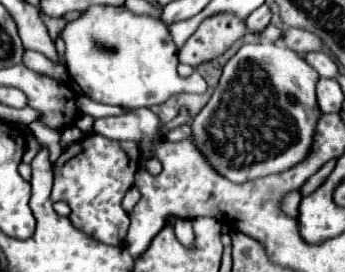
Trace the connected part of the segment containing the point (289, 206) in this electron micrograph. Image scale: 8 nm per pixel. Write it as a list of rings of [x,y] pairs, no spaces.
[[[292,191],[292,193],[286,195],[284,201],[282,201],[282,209],[284,209],[284,213],[288,213],[290,217],[298,217],[298,205],[300,205],[300,193],[298,193],[298,191]]]

